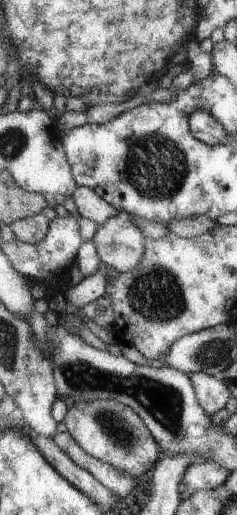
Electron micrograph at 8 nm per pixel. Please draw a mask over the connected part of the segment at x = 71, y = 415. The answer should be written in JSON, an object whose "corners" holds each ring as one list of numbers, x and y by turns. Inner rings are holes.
{"corners":[[111,400,77,402,69,408,64,419,69,435,92,458,108,463,133,477,140,477,151,470,159,454,158,443,143,422,131,408]]}

